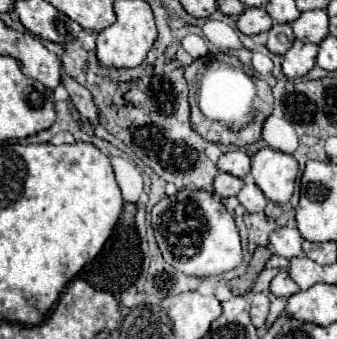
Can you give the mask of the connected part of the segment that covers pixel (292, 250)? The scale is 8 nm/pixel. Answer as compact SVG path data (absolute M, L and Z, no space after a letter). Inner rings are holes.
M289 223L289 225L277 229L271 235L269 249L271 249L273 255L281 255L285 259L293 259L293 257L301 257L303 255L301 243L303 243L303 237L299 235L297 227L293 223Z

